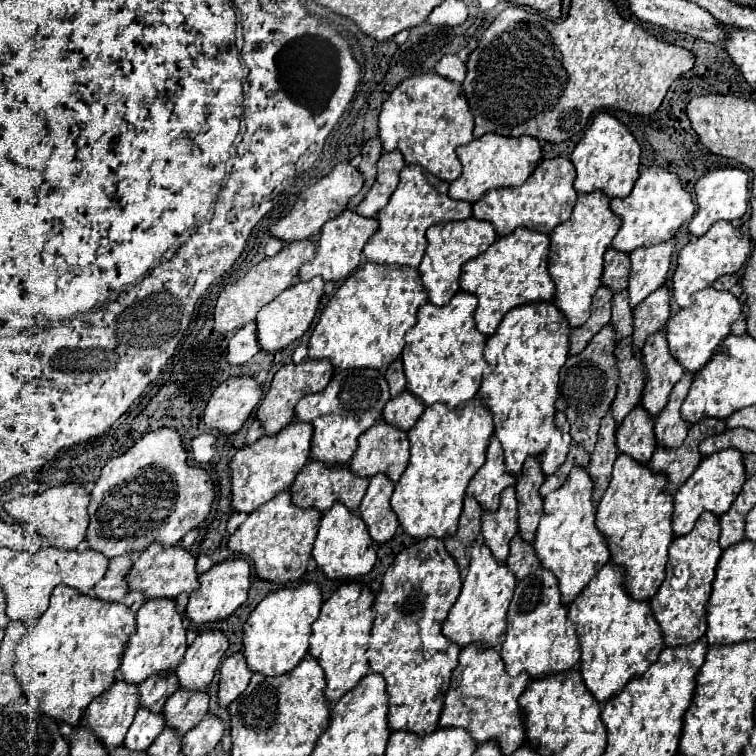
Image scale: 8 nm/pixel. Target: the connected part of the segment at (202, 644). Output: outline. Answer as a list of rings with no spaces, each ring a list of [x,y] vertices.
[[[206,630],[198,634],[194,644],[188,646],[182,664],[176,670],[178,684],[184,690],[206,690],[214,678],[214,672],[228,650],[228,640],[222,632]]]

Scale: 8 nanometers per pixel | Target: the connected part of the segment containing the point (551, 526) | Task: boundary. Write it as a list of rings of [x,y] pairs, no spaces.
[[[574,468],[568,480],[544,498],[544,512],[540,516],[538,532],[534,538],[534,550],[540,566],[550,570],[558,578],[560,596],[568,606],[590,582],[596,572],[608,564],[608,546],[604,536],[596,530],[596,508],[592,504],[592,480],[584,468]]]

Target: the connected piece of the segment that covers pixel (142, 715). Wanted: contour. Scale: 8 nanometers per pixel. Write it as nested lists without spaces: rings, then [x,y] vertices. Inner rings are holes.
[[[140,708],[134,716],[134,722],[126,734],[124,746],[134,752],[144,752],[164,730],[164,718],[162,714],[152,714],[144,708]]]

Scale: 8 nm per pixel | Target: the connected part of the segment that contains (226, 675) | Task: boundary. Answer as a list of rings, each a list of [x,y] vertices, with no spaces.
[[[236,652],[224,660],[220,666],[220,682],[218,682],[218,706],[226,708],[232,700],[236,700],[248,686],[252,674],[246,666],[242,652]]]

